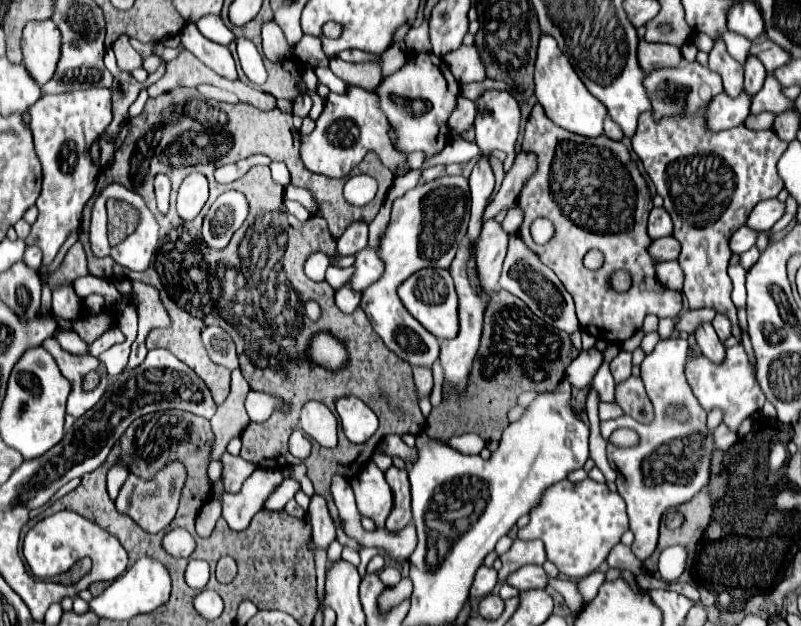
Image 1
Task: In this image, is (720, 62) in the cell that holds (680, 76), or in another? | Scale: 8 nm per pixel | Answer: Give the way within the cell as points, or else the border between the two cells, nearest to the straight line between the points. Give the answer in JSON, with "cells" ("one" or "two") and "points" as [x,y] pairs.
{"cells":"two","points":[[707,66],[712,71],[718,73],[718,75],[720,75],[720,77],[722,78],[723,92]]}

